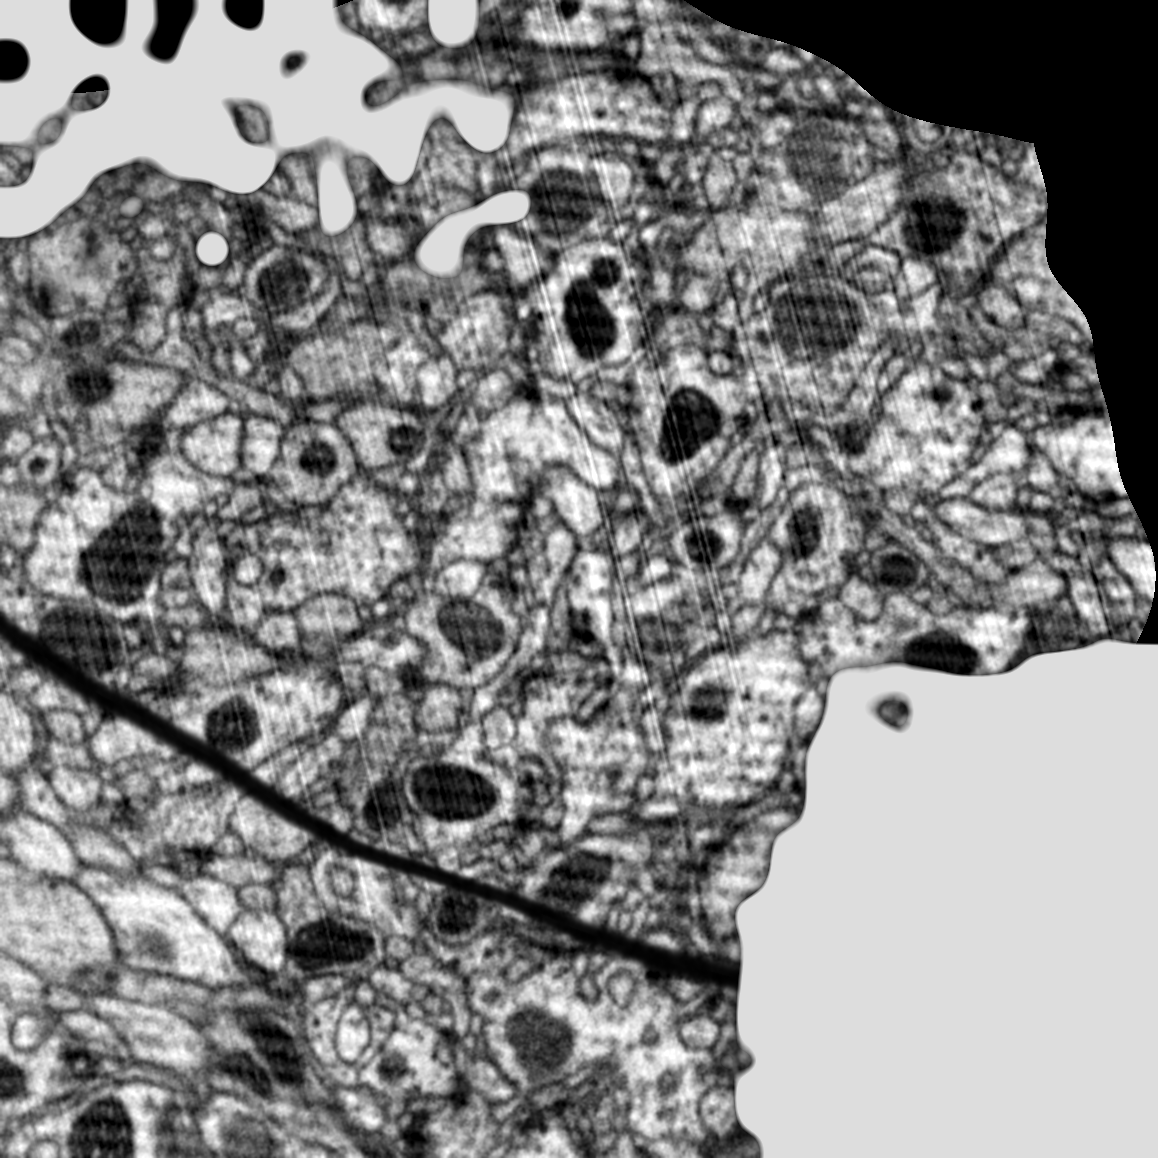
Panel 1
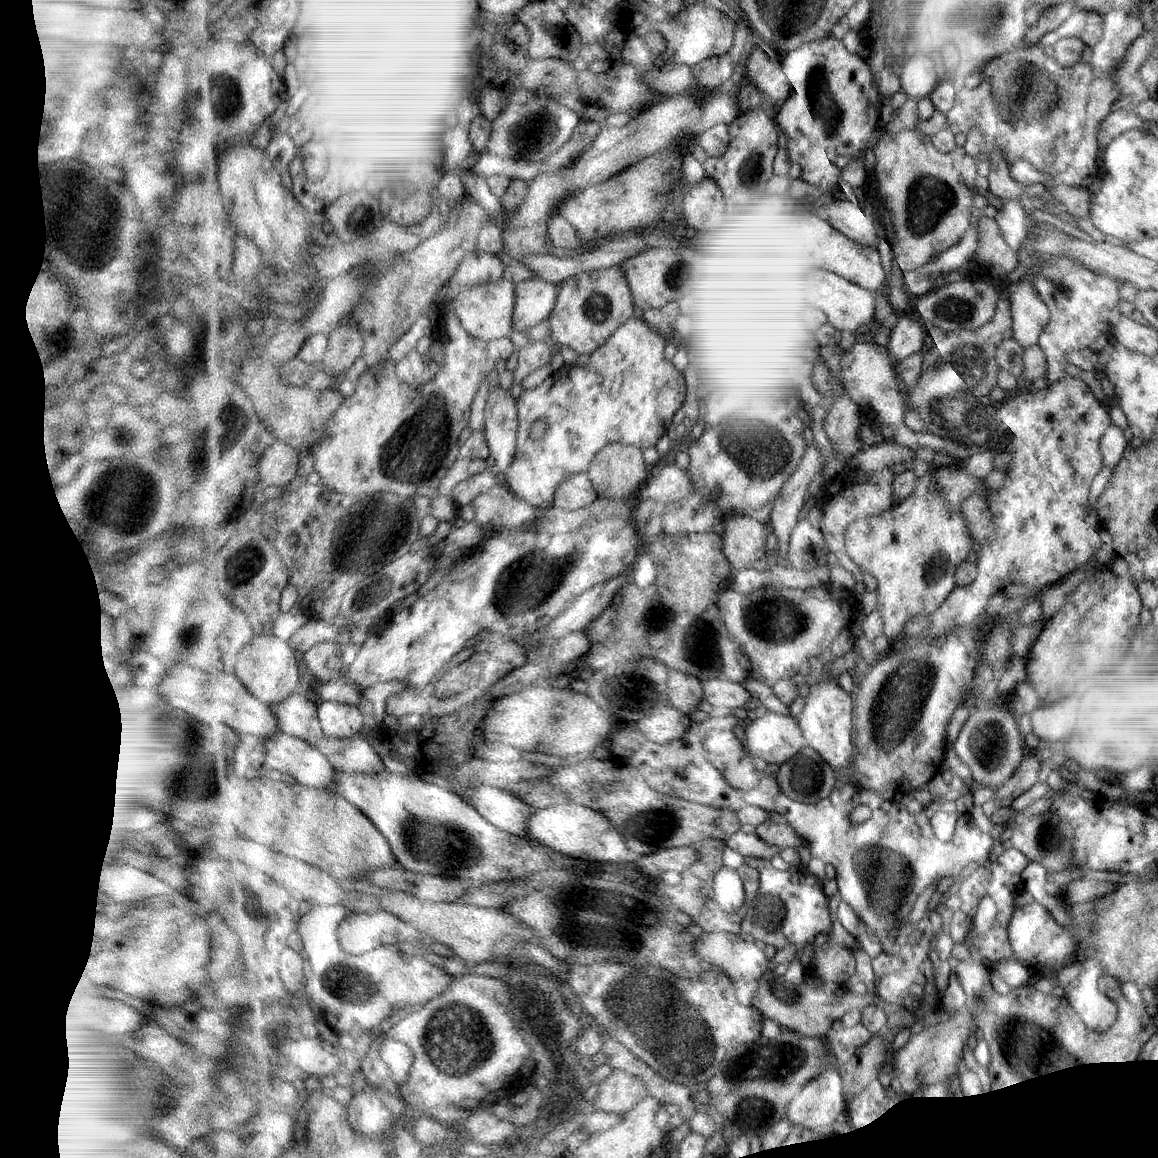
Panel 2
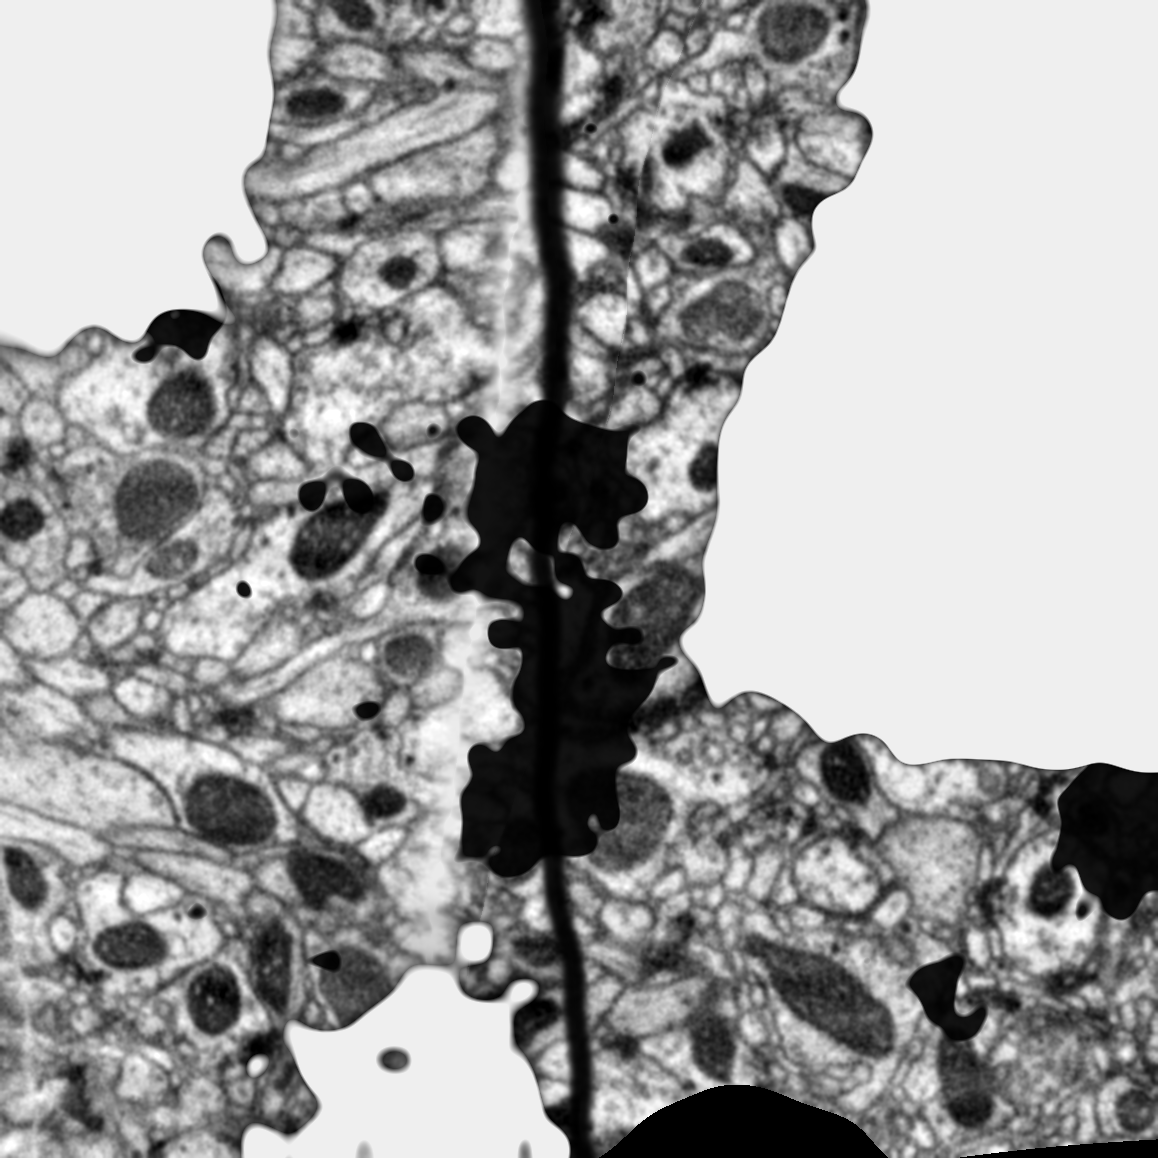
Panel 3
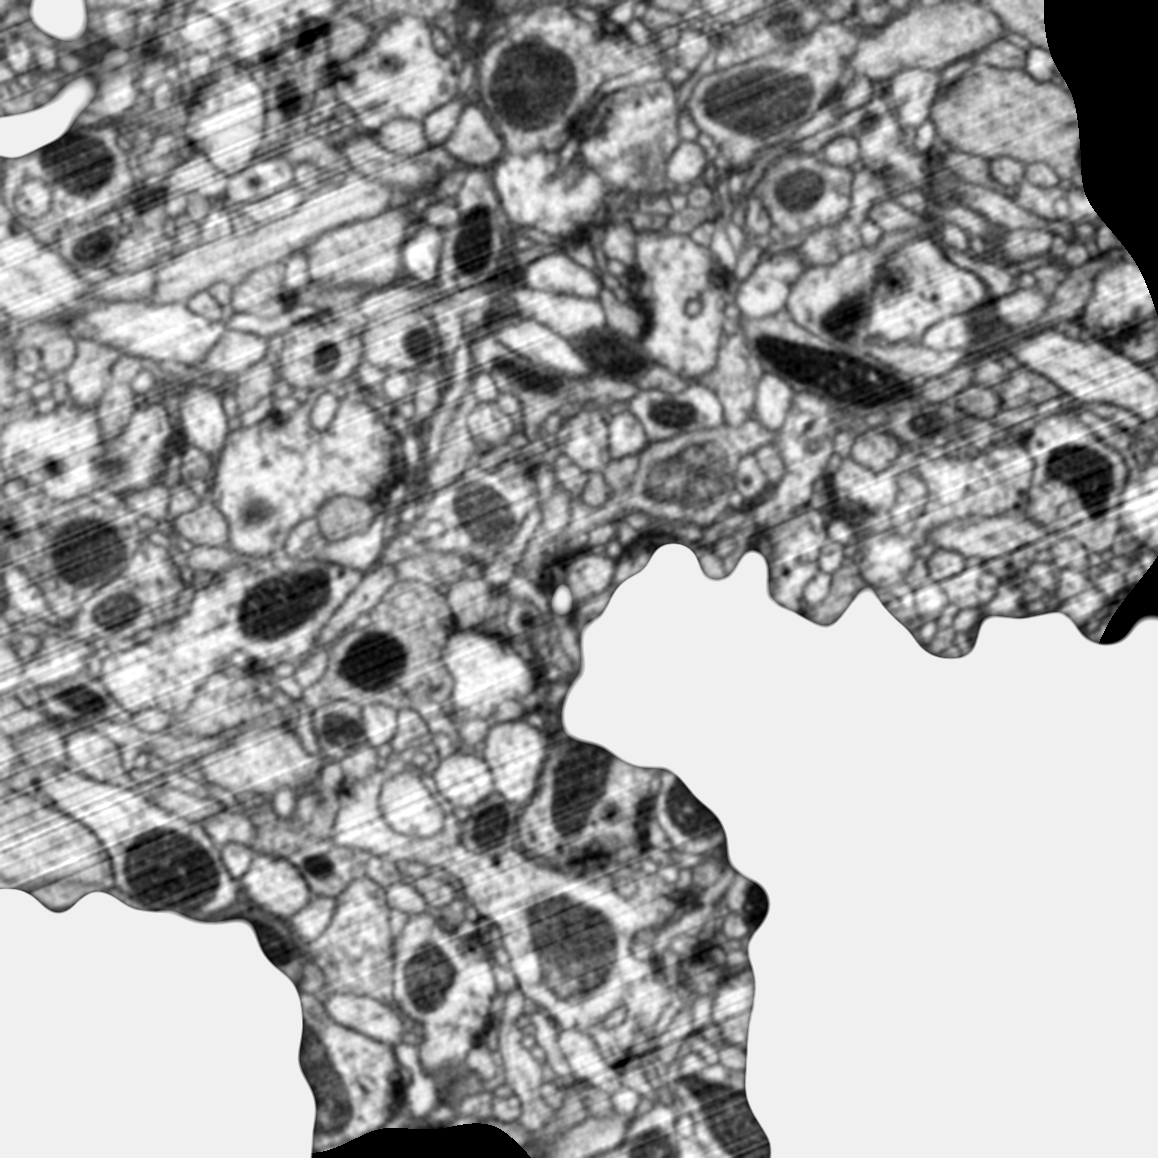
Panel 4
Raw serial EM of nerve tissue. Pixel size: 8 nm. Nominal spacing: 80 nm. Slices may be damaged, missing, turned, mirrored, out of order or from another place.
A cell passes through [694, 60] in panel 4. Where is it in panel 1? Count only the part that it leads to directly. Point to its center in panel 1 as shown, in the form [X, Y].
[717, 186]

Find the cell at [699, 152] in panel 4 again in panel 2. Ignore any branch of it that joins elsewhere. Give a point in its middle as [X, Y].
[920, 78]

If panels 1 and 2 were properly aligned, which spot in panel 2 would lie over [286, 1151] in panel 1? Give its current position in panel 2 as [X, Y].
[687, 1000]

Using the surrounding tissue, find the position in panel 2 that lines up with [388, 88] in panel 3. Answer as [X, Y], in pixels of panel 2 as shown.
[587, 112]

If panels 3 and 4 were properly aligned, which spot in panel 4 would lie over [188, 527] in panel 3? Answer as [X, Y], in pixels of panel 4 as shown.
[126, 580]

